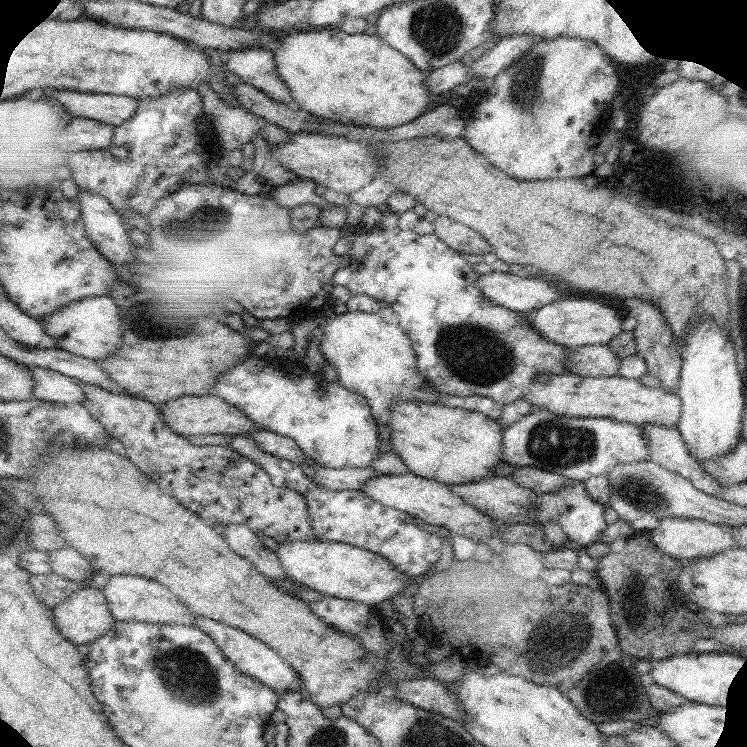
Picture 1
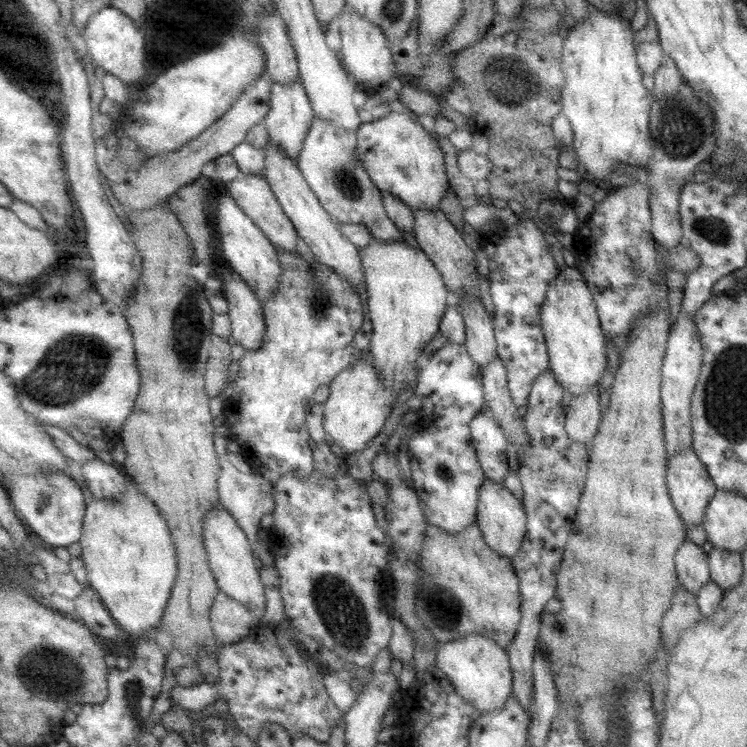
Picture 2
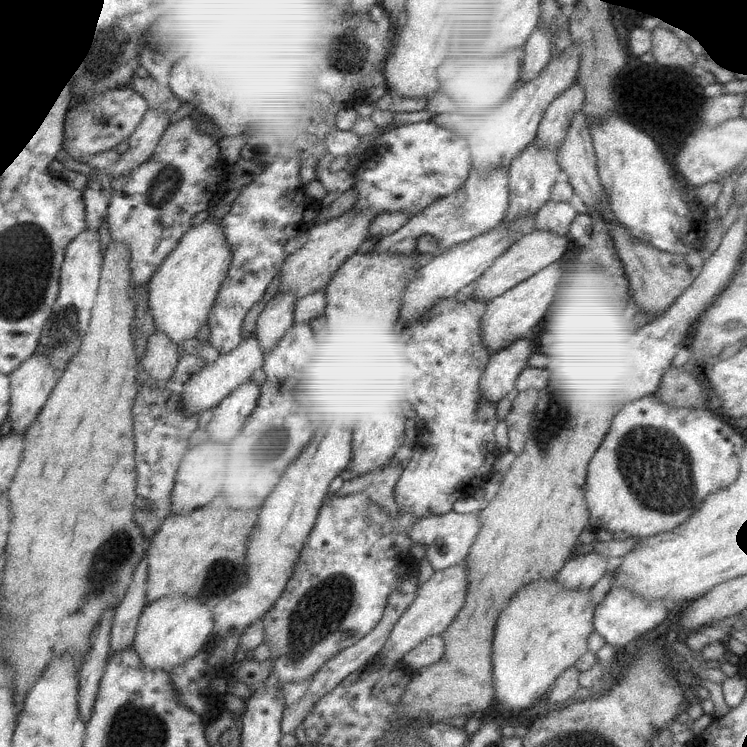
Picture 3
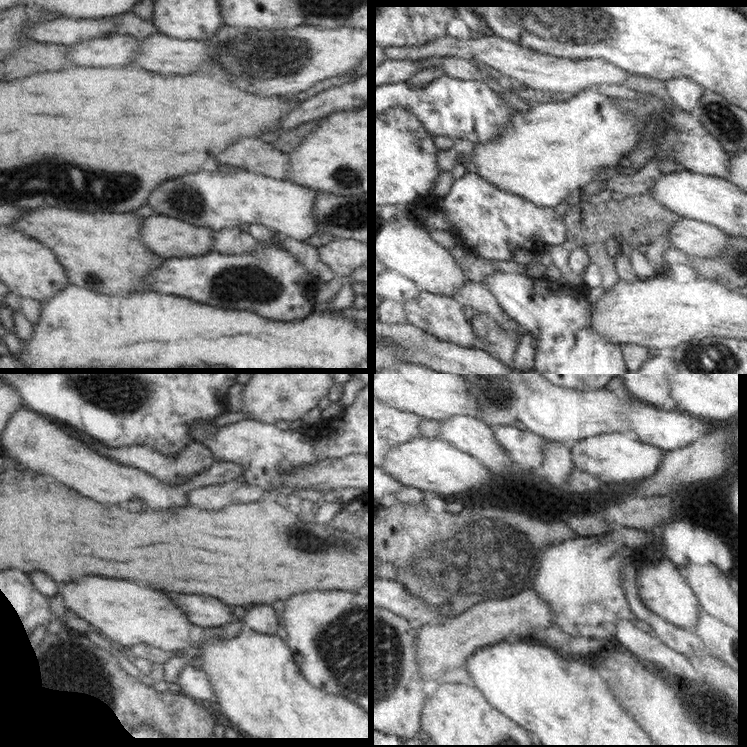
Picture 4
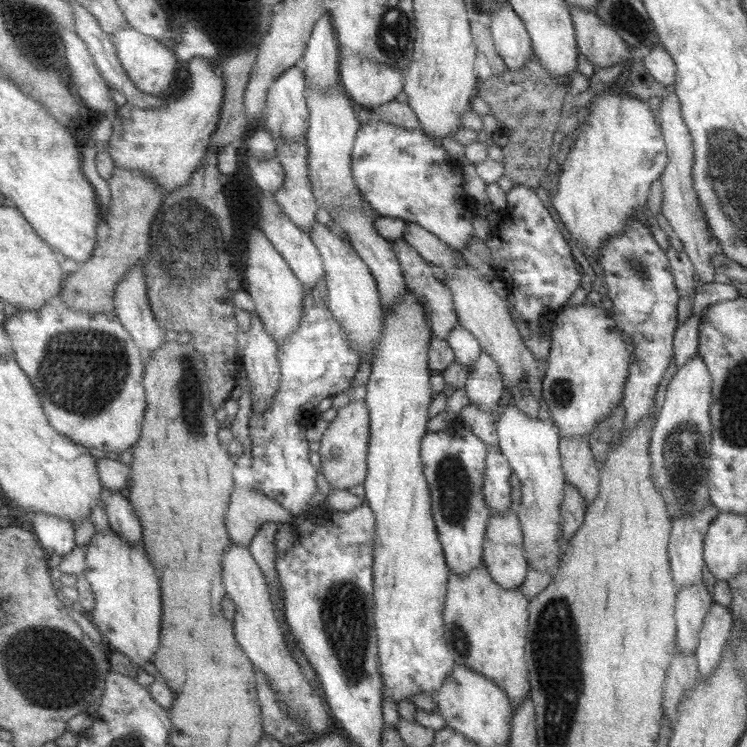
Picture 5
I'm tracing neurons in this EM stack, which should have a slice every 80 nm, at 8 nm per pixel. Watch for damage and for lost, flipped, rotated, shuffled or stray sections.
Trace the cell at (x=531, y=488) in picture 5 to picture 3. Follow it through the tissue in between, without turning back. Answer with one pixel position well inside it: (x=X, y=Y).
(x=217, y=379)

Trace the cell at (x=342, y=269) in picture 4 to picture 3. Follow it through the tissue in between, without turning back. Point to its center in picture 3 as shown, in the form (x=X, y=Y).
(x=277, y=319)

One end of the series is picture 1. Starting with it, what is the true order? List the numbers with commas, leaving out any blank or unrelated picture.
1, 2, 3, 5, 4

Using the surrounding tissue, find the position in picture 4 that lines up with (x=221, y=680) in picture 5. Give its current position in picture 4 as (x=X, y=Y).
(x=59, y=516)

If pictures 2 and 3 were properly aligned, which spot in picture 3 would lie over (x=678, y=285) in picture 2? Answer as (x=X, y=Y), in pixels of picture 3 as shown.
(x=115, y=188)

